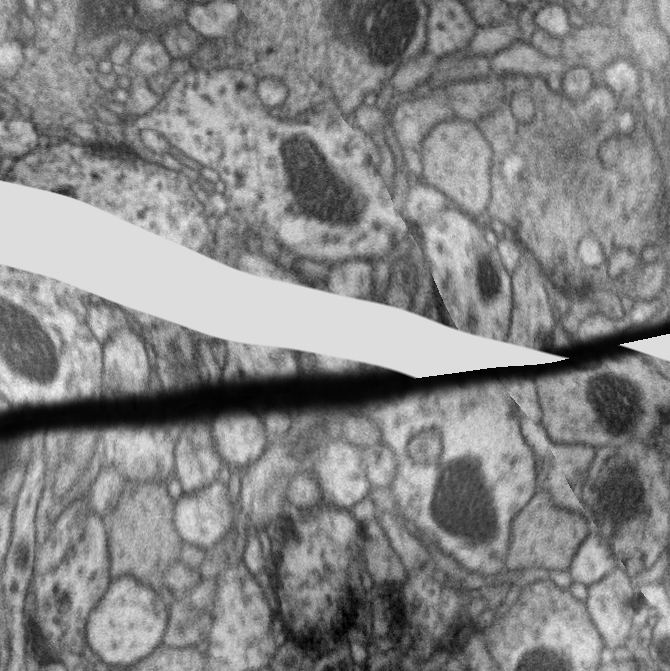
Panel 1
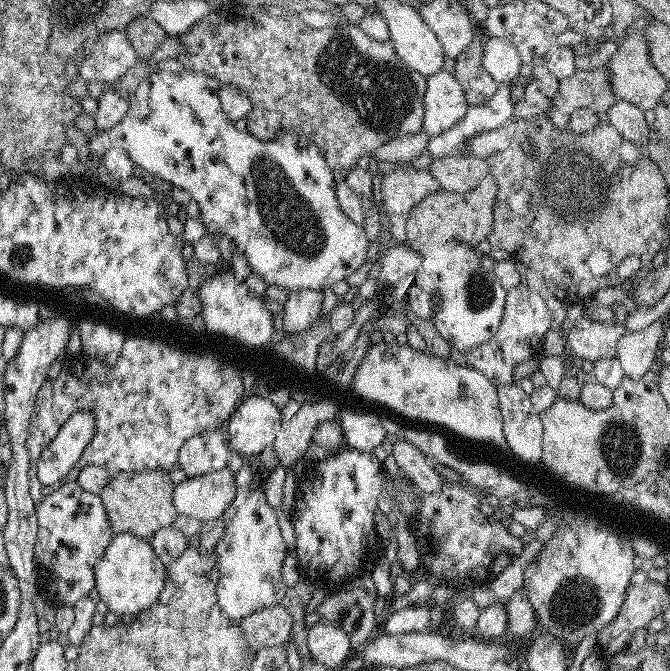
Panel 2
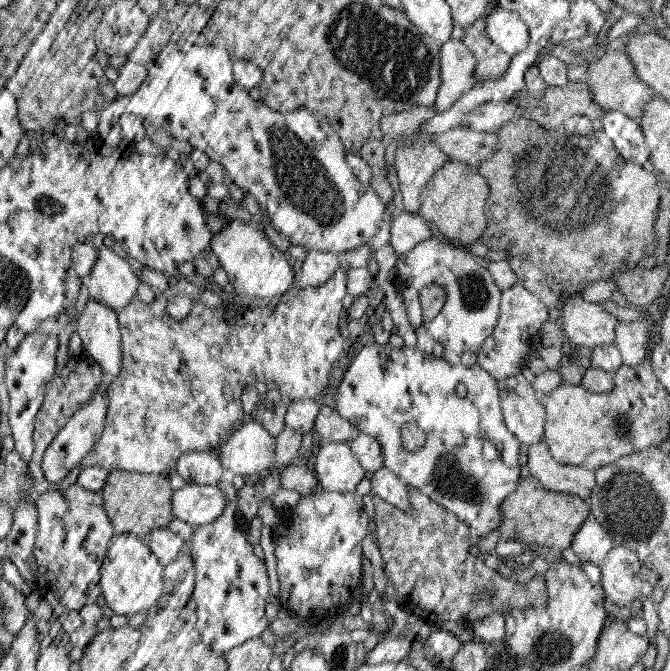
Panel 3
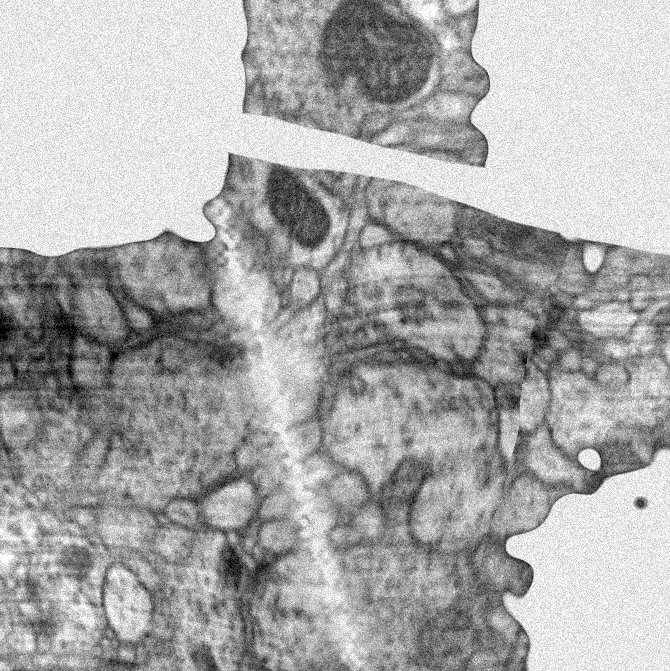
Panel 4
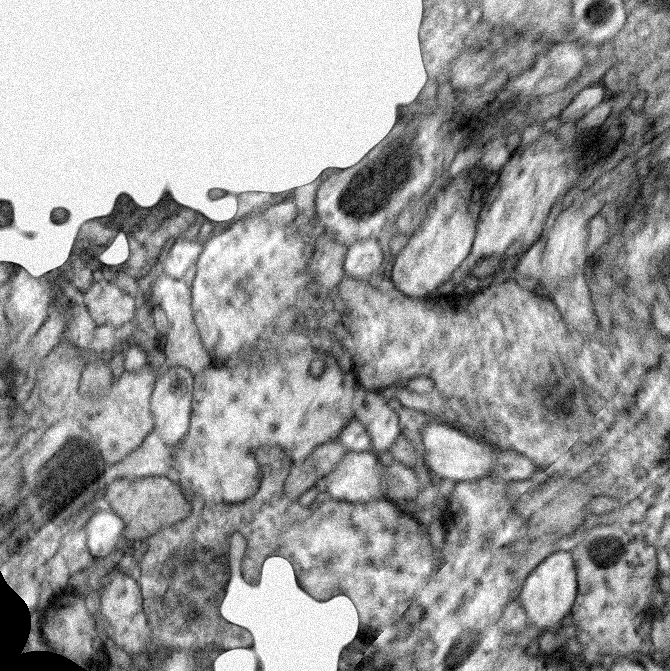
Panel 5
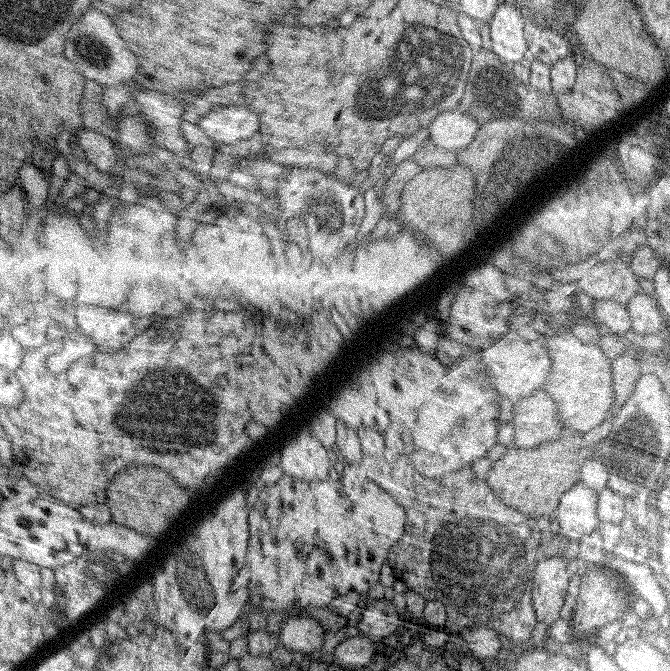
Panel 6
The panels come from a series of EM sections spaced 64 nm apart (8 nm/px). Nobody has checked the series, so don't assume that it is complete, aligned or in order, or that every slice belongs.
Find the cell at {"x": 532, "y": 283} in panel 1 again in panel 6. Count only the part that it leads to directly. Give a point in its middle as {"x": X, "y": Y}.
{"x": 477, "y": 322}

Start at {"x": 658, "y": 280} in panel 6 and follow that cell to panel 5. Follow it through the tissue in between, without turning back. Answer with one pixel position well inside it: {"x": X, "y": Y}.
{"x": 46, "y": 338}

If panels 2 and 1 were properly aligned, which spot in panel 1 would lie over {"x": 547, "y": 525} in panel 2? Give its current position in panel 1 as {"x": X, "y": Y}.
{"x": 512, "y": 603}

